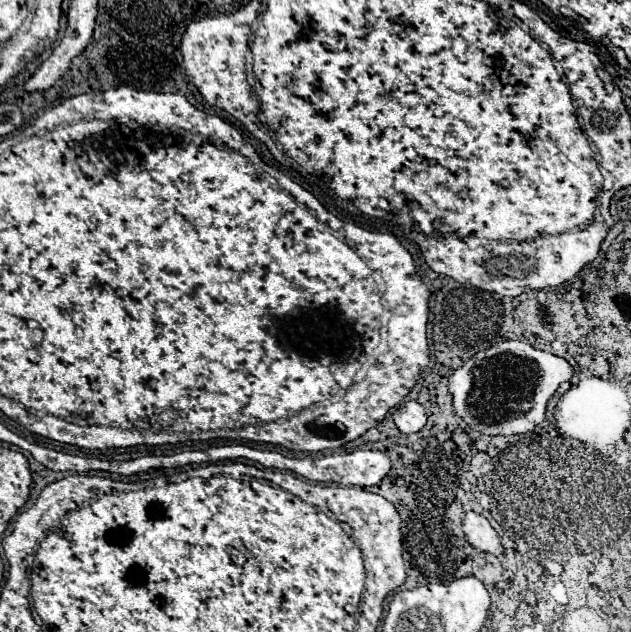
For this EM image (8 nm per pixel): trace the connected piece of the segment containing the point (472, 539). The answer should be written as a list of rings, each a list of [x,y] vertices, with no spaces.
[[[468,512],[464,518],[464,534],[466,540],[480,552],[488,552],[494,556],[504,554],[504,546],[496,534],[496,530],[490,526],[490,522],[476,514],[476,512]]]

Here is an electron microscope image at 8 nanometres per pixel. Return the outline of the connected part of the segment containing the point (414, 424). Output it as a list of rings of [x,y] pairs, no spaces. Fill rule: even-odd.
[[[416,400],[404,402],[400,404],[394,412],[392,412],[394,424],[402,434],[414,434],[418,430],[422,430],[422,426],[426,424],[426,412],[424,406],[418,404]]]

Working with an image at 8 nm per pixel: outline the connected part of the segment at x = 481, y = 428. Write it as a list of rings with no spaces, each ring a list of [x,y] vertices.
[[[508,340],[508,342],[498,342],[498,344],[490,346],[488,350],[482,350],[476,356],[472,356],[462,368],[458,368],[450,376],[448,390],[452,394],[452,406],[454,406],[456,414],[474,432],[490,434],[490,436],[496,436],[496,434],[510,436],[510,434],[522,434],[522,432],[534,430],[546,416],[548,400],[558,390],[558,386],[568,378],[572,378],[572,366],[564,358],[558,358],[544,350],[536,350],[524,342]]]

